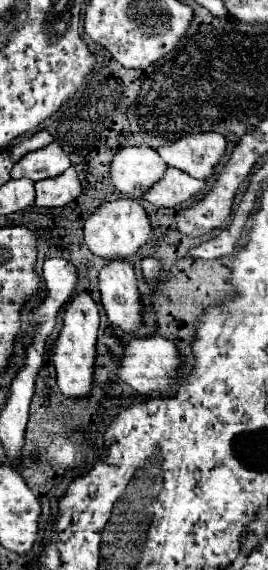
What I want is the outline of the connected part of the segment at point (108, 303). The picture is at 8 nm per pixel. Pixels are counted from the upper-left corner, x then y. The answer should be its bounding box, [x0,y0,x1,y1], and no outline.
[98,260,142,332]

